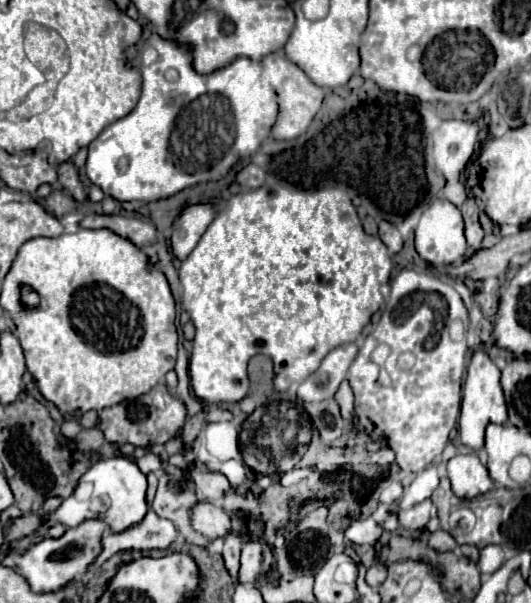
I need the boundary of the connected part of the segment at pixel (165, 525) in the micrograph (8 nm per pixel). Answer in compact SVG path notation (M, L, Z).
M152 510L144 516L142 522L126 528L124 532L110 532L104 536L104 548L94 566L104 564L110 556L122 550L152 550L168 548L176 540L176 526L170 520L158 518Z

